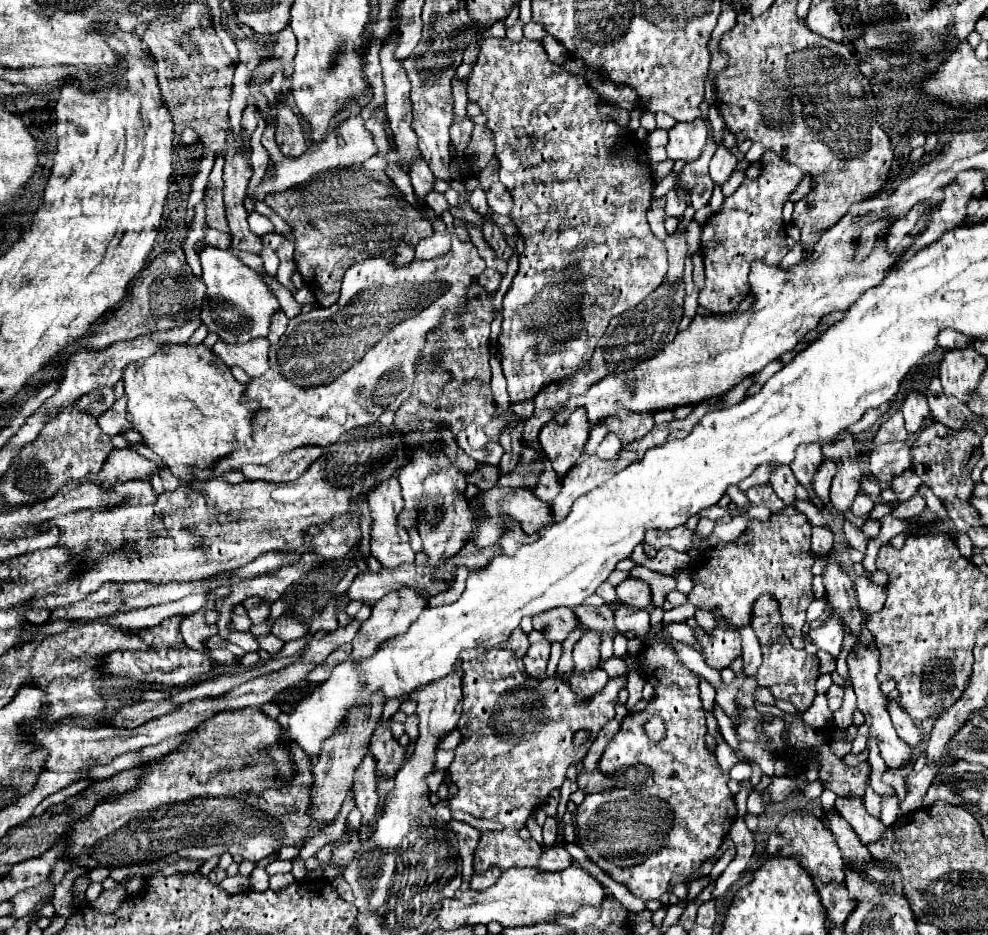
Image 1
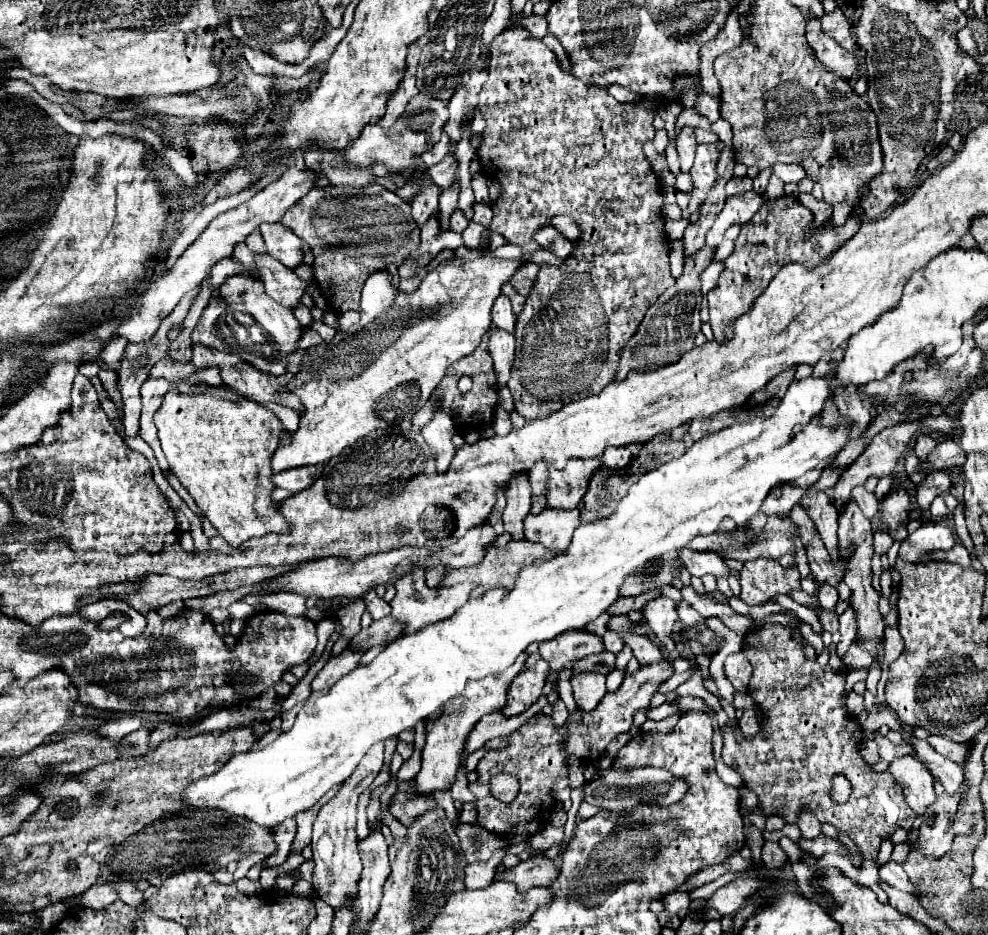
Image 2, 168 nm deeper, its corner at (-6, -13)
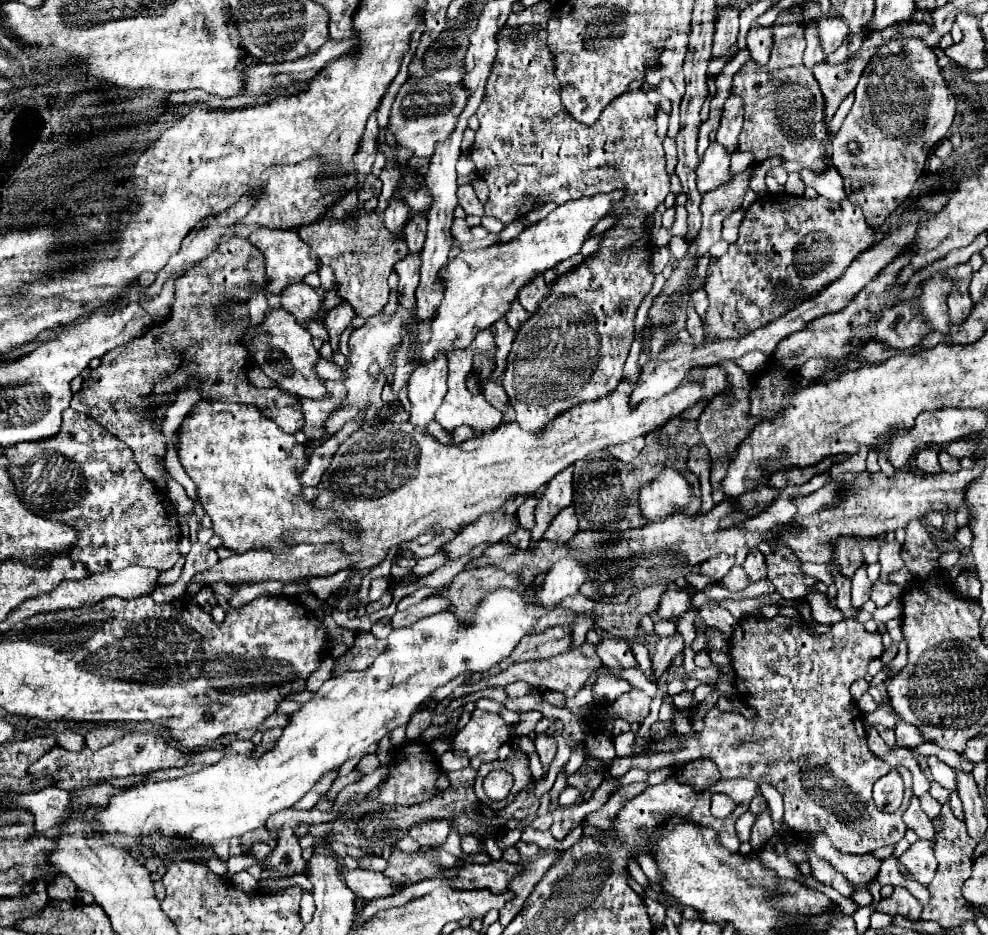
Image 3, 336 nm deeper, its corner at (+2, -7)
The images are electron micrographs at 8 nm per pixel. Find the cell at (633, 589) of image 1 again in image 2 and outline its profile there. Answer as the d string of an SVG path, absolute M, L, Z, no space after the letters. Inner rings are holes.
M657 596L653 600L649 600L643 606L643 618L645 624L653 630L653 634L659 638L664 651L667 655L675 655L676 645L671 638L673 632L673 624L677 622L677 612L675 612L675 602L665 598L665 596Z

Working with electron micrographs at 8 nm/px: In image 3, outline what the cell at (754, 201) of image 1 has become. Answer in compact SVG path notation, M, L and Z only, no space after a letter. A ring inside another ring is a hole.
M787 194L757 198L745 212L737 242L707 272L709 310L705 314L705 332L709 340L737 340L775 322L805 298L817 296L833 284L873 244L875 230L869 228L867 236L863 212L849 200L799 200Z

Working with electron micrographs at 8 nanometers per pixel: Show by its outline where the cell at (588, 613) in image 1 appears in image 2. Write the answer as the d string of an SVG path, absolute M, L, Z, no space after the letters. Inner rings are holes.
M619 632L619 636L623 638L623 642L627 646L631 646L631 650L633 650L633 654L635 654L635 658L637 658L640 665L659 662L663 658L660 647L653 644L649 638L637 636L637 634L631 634L631 632Z

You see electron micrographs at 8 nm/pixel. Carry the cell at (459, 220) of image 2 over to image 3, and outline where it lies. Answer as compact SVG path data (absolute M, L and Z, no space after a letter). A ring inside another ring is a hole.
M455 218L455 220L453 220L451 234L453 234L459 242L471 242L471 230L469 230L467 222L461 220L461 218Z

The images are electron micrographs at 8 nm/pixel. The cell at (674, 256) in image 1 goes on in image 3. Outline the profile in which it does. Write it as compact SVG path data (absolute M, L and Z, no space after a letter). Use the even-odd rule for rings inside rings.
M729 96L723 106L721 124L717 128L717 142L727 148L729 154L737 148L737 136L743 126L743 100L739 96Z

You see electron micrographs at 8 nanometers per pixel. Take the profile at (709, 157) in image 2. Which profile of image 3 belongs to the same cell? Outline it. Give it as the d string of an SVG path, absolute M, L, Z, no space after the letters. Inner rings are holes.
M711 142L697 166L697 188L705 194L731 182L733 174L729 170L729 162L731 156L727 154L727 150L721 144Z

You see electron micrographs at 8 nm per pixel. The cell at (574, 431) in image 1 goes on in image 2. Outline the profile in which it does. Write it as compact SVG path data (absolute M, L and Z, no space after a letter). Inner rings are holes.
M569 458L565 470L551 468L549 486L547 486L547 506L577 508L587 492L589 480L599 468L601 468L599 458L591 458L591 460Z

